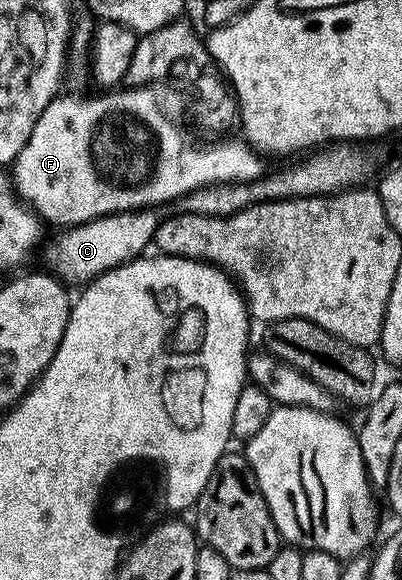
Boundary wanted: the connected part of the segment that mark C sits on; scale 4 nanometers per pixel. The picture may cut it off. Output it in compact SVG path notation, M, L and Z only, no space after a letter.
M141 208L137 212L100 216L85 224L74 224L58 231L61 233L49 245L44 245L48 271L66 285L84 286L107 270L138 259L152 245L155 230L163 219L162 213L159 213L157 208Z

